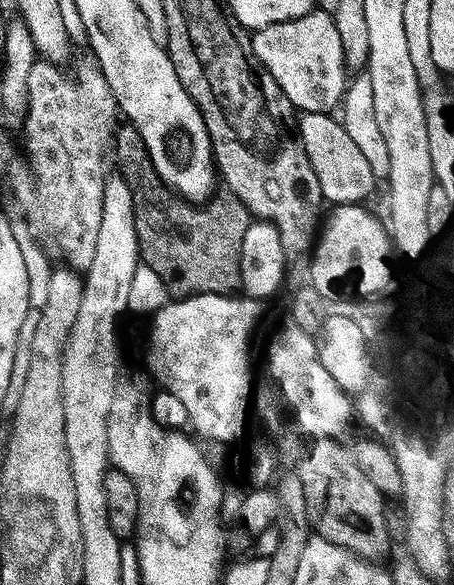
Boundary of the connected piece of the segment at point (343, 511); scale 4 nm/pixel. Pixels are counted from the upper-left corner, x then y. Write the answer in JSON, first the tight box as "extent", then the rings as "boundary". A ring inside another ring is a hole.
{"extent":[304,437,394,562],"boundary":[[[321,437],[315,442],[312,454],[307,454],[310,463],[310,476],[304,484],[304,494],[311,512],[314,514],[314,529],[317,534],[332,543],[338,543],[346,551],[358,555],[367,561],[383,562],[384,556],[394,548],[390,535],[390,527],[386,523],[386,498],[376,488],[370,475],[364,470],[363,464],[356,457],[351,444],[343,445],[344,441],[334,437]]]}

